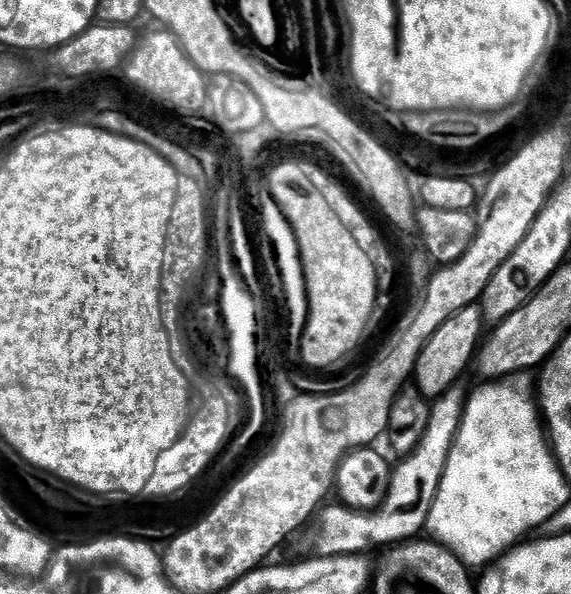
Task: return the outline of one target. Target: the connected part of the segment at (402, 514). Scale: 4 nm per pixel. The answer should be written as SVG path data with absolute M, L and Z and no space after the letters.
M456 386L444 396L434 397L429 422L414 448L398 461L399 465L394 465L387 493L379 507L360 511L342 502L334 502L319 509L310 525L315 556L367 554L370 548L382 549L384 546L410 541L426 529L429 510L441 486L451 448L455 445L455 435L463 421L463 409L467 407L467 396L461 389Z

